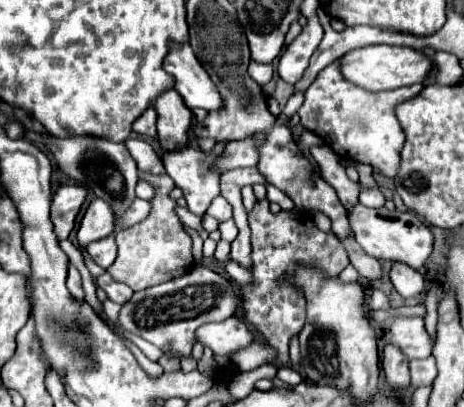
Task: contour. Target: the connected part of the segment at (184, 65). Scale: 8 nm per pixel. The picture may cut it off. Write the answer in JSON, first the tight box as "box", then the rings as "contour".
{"box":[165,44,223,112],"contour":[[[189,44],[171,46],[169,56],[165,58],[165,70],[175,76],[175,90],[181,94],[189,110],[203,108],[213,112],[223,108],[223,98],[217,86],[195,58]]]}

